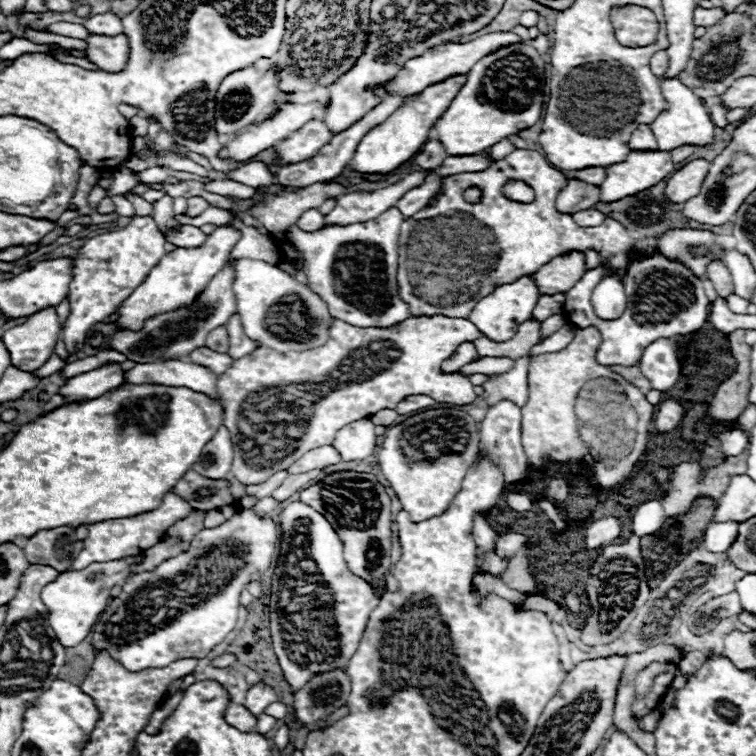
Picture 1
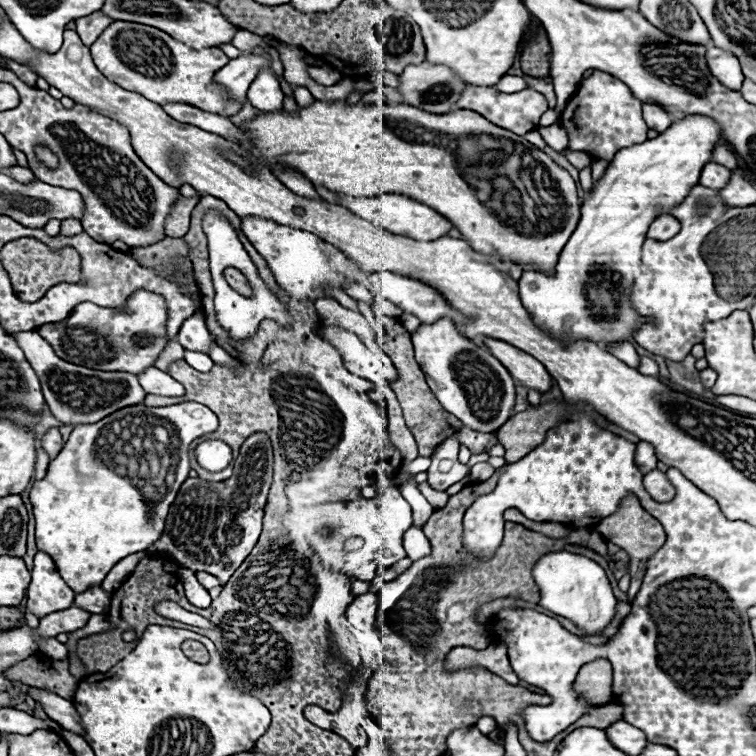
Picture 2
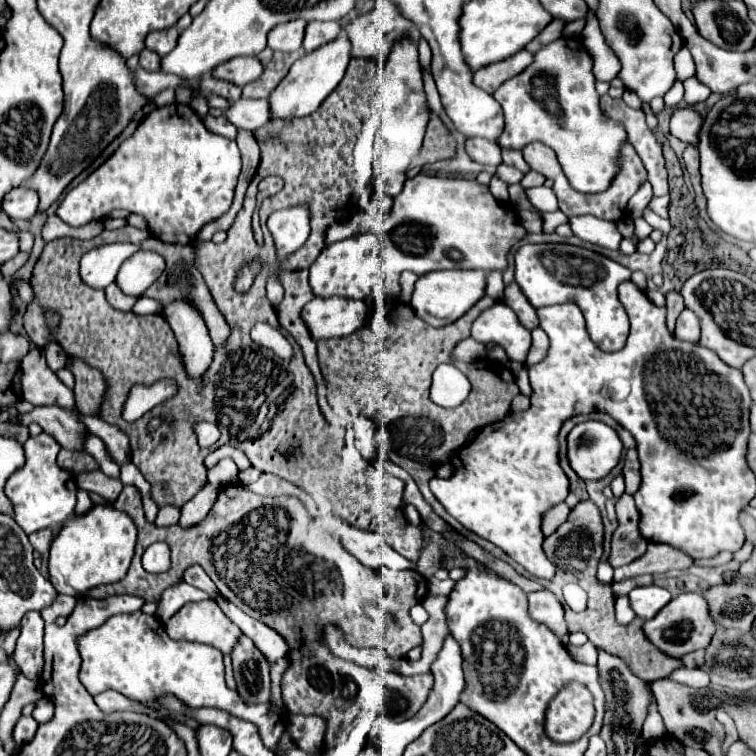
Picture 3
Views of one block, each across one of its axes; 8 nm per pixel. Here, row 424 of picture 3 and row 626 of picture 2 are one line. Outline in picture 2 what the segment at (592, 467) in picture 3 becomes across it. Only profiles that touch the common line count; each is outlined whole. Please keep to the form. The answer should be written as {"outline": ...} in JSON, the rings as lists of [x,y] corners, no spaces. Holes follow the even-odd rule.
{"outline":[[[566,550],[550,552],[542,556],[534,566],[534,578],[542,592],[540,606],[572,620],[582,630],[582,636],[600,634],[612,622],[618,600],[612,594],[612,586],[606,578],[604,568],[594,560]]]}

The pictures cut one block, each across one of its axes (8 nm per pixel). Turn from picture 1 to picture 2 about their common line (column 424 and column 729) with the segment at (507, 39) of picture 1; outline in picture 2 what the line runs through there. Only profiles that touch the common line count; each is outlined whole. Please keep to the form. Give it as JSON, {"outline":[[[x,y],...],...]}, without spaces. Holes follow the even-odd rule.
{"outline":[[[708,46],[708,52],[706,52],[706,60],[708,60],[708,66],[710,70],[714,72],[714,76],[726,84],[728,88],[742,88],[742,82],[744,82],[744,74],[740,70],[740,64],[738,64],[738,58],[730,52],[724,52],[716,46]]]}

